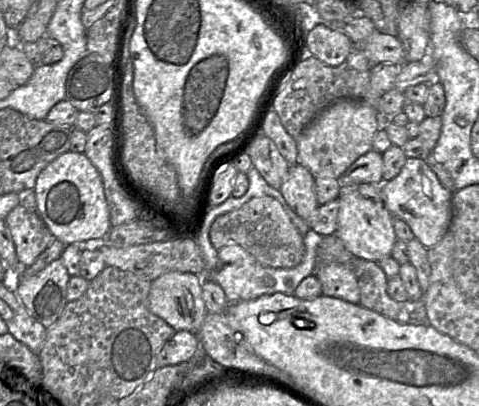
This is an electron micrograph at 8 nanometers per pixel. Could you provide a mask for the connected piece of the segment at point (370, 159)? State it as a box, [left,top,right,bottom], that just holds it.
[338,149,383,187]

